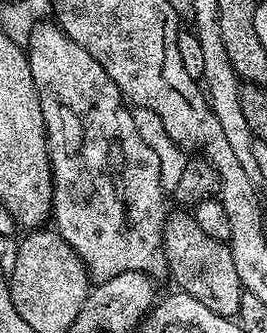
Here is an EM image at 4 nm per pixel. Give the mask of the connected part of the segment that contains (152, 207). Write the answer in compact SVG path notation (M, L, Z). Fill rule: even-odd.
M53 20L37 21L30 28L30 36L24 45L30 58L32 79L38 88L46 146L50 152L53 228L86 265L91 282L107 281L126 271L148 273L155 279L165 278L168 270L162 228L168 208L167 194L160 179L160 159L156 151L144 143L142 132L136 127L133 112L124 104L121 91L104 67L100 67L100 63L96 63L96 59L92 59L92 55L88 55L88 51L77 45Z

